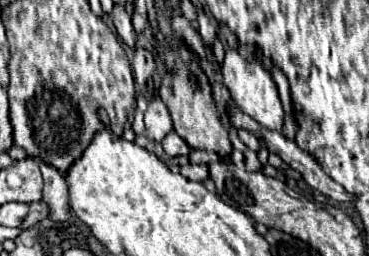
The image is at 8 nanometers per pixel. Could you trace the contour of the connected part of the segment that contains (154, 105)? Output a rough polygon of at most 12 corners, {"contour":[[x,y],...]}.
{"contour":[[159,97],[145,111],[145,131],[161,141],[173,129],[171,115]]}

